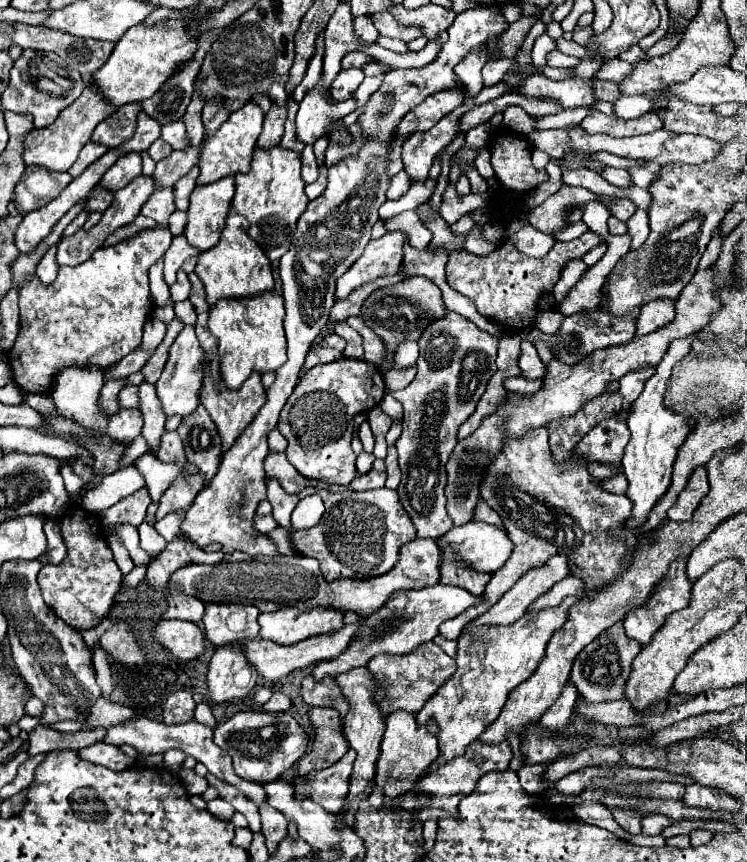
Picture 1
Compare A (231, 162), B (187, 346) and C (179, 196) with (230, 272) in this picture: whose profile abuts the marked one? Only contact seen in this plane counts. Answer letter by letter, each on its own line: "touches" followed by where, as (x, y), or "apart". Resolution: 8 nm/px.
A: apart
B: apart
C: apart

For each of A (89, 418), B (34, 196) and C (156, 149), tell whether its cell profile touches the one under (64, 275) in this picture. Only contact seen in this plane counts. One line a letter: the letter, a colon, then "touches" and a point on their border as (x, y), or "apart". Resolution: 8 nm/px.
A: touches (74, 366)
B: apart
C: apart

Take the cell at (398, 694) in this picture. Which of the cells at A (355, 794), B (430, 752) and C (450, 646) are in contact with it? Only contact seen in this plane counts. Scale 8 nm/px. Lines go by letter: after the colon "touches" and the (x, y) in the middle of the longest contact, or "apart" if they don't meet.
A: touches (373, 691)
B: touches (399, 710)
C: touches (443, 650)

